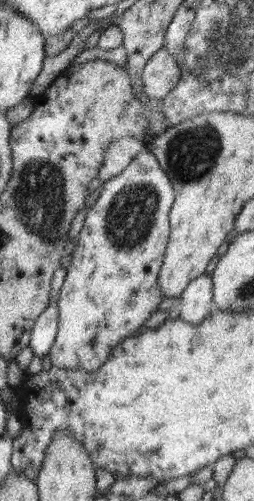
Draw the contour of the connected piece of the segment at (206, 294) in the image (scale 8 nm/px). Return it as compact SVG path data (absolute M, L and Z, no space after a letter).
M203 274L194 278L178 298L179 318L191 324L199 324L217 310L213 302L212 278Z

